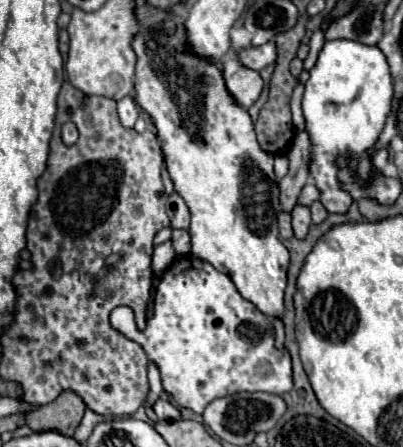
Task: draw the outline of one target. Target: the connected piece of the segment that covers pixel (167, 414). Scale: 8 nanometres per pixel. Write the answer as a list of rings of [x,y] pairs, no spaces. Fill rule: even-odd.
[[[159,399],[159,401],[155,403],[153,411],[155,411],[157,417],[163,419],[163,421],[179,421],[179,419],[181,419],[181,411],[179,411],[173,403],[169,403],[169,401],[165,401],[165,399]]]

